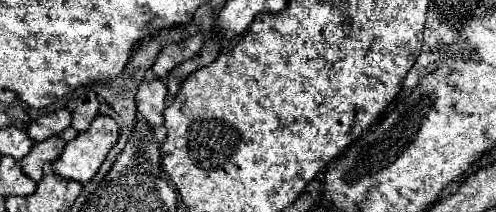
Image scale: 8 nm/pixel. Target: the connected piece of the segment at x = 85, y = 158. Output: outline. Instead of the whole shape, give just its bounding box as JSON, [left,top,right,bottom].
[52,116,118,182]

